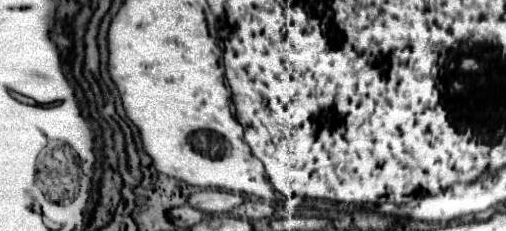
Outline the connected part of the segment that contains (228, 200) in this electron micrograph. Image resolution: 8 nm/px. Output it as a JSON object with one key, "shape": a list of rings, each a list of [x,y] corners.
{"shape":[[[203,190],[197,192],[189,198],[189,206],[203,210],[207,214],[221,214],[221,212],[231,212],[235,206],[243,204],[245,198],[235,192],[223,192],[223,190]]]}

